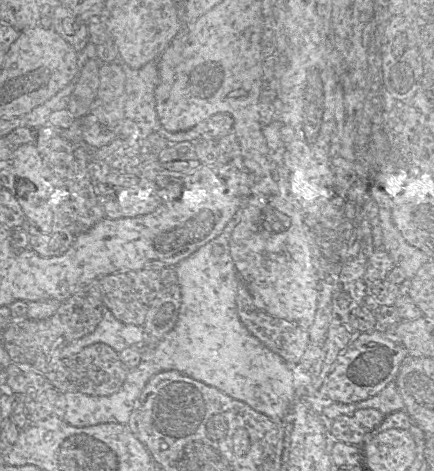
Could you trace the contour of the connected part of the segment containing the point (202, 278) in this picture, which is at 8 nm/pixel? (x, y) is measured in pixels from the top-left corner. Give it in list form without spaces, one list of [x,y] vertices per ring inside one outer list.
[[[240,209],[216,238],[175,266],[181,307],[173,330],[154,347],[145,347],[139,365],[130,369],[121,389],[109,396],[79,392],[60,393],[54,415],[74,427],[104,423],[127,425],[147,382],[162,371],[178,371],[243,401],[255,411],[282,424],[295,395],[293,367],[269,350],[242,324],[237,312],[239,277],[230,254],[230,238],[241,220]]]

